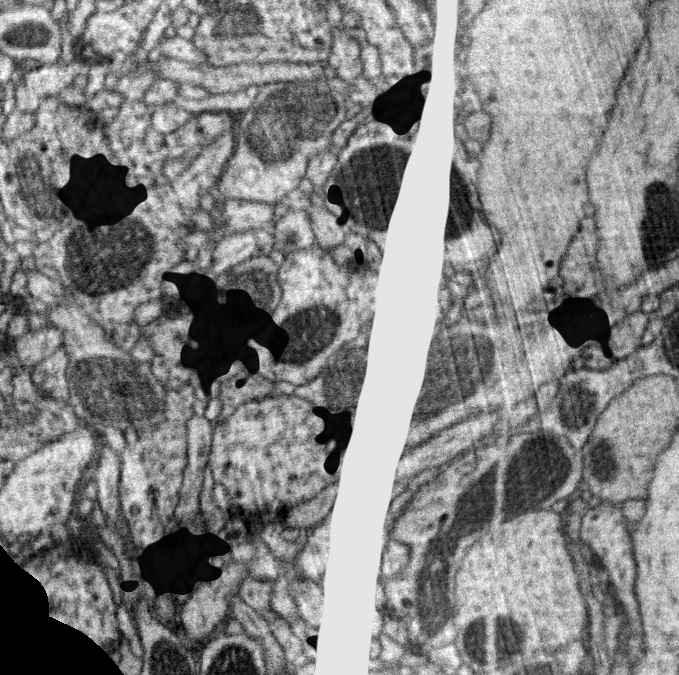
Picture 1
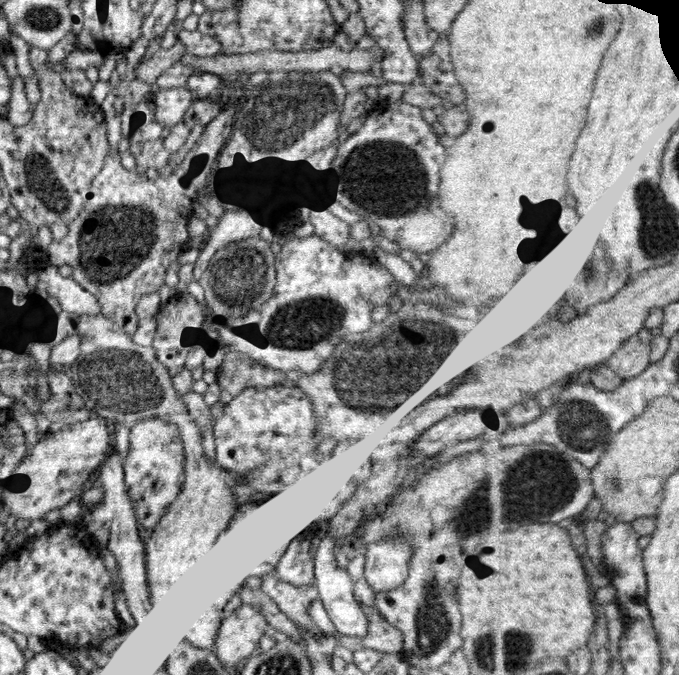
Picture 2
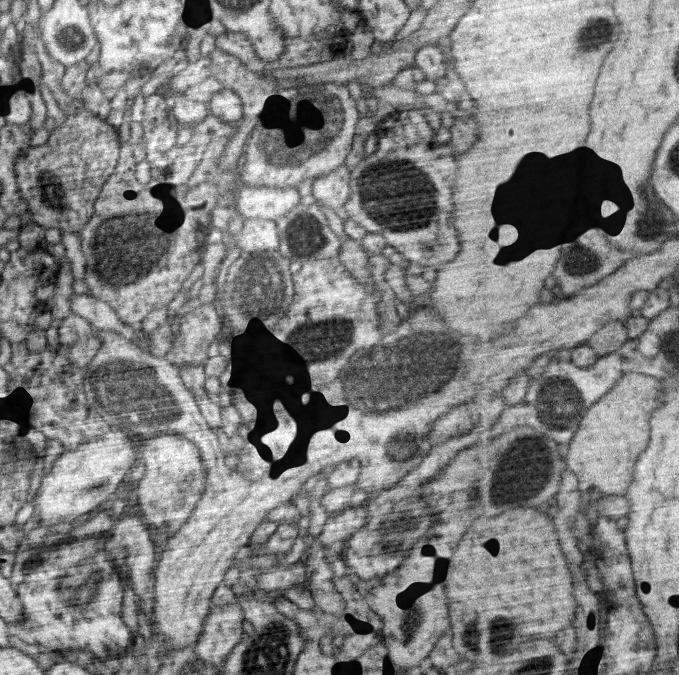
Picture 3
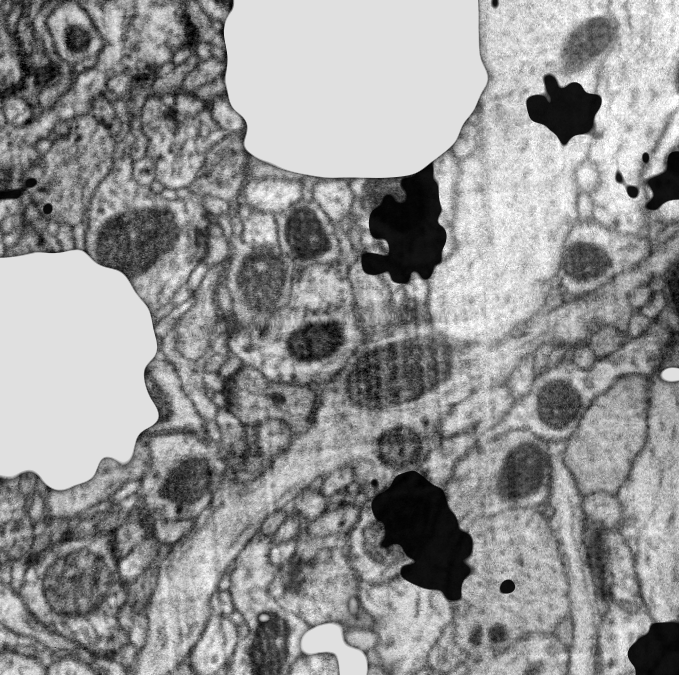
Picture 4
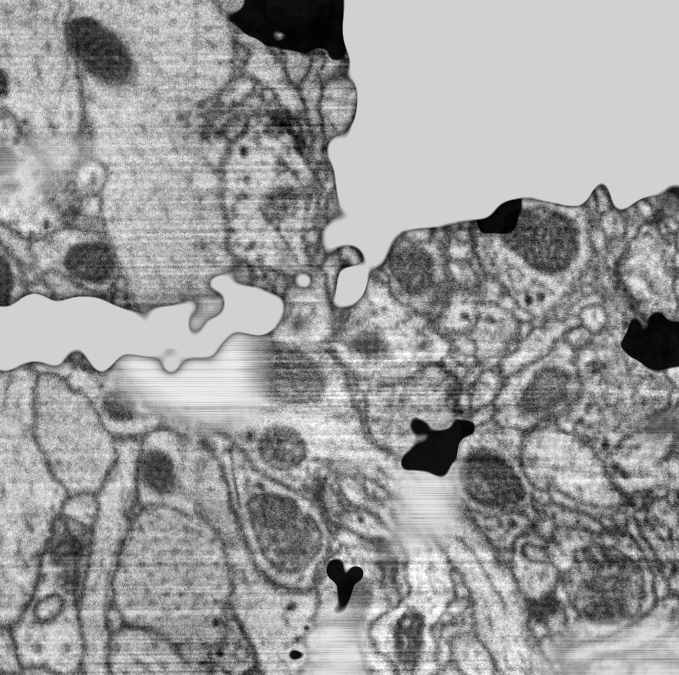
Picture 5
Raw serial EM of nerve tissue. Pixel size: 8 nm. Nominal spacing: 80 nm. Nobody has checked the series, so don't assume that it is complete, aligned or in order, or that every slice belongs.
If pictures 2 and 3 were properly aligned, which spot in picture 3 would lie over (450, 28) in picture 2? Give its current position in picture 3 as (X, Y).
(455, 33)

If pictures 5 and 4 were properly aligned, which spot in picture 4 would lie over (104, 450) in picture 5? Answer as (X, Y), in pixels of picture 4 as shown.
(574, 450)

